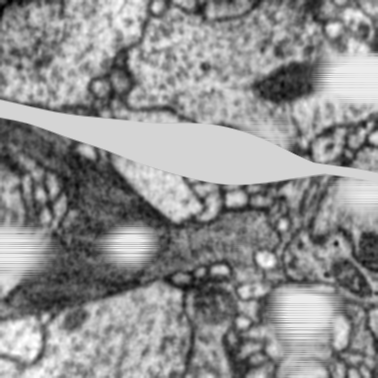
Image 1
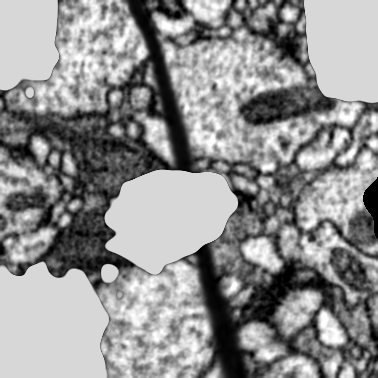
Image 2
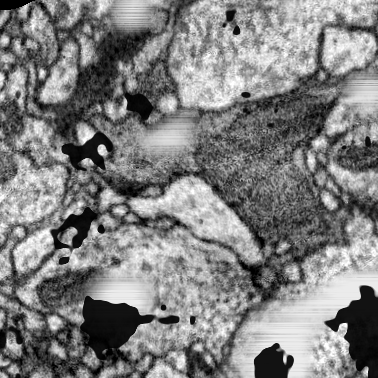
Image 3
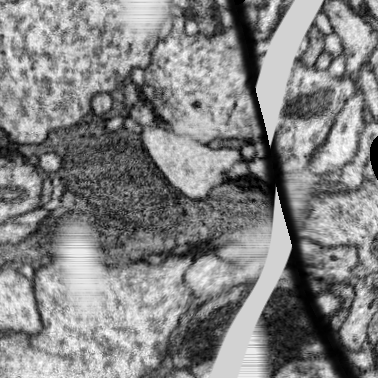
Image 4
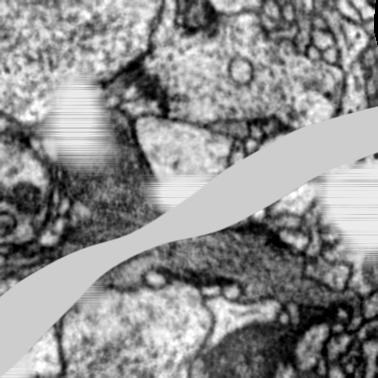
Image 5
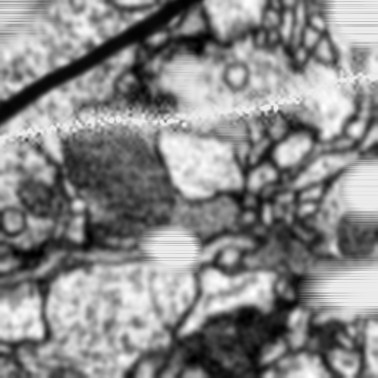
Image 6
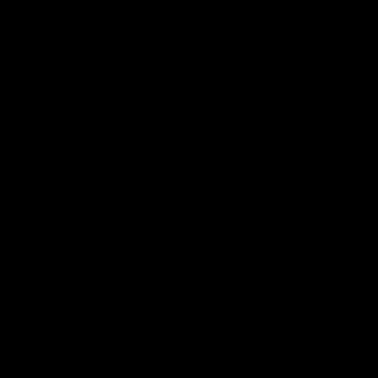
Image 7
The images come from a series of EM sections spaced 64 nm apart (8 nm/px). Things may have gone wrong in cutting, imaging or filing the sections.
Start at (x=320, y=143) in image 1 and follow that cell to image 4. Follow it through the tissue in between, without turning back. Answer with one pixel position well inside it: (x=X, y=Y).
(x=346, y=133)

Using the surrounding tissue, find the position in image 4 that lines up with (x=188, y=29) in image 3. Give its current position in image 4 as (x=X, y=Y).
(x=155, y=346)

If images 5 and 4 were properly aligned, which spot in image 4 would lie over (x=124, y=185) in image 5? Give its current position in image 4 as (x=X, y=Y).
(x=140, y=192)

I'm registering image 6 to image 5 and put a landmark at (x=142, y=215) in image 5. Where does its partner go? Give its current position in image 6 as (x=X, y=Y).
(x=156, y=213)

